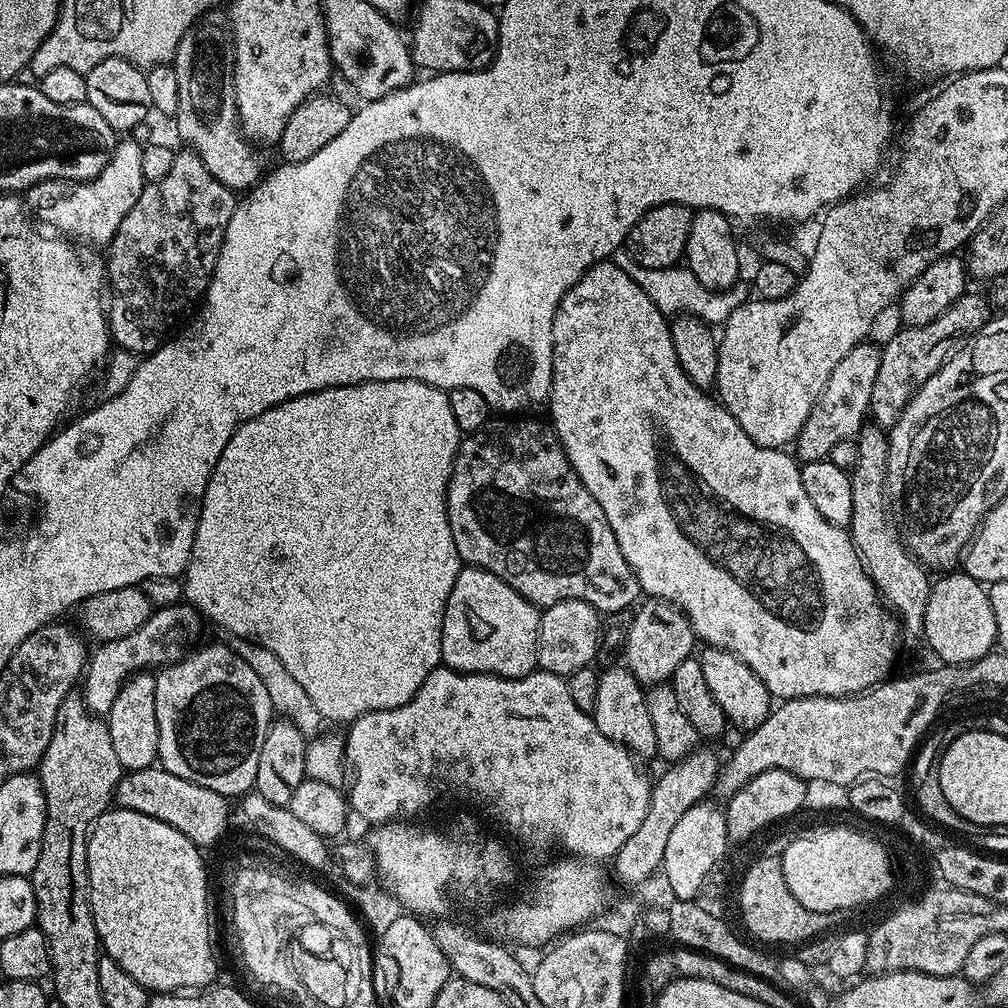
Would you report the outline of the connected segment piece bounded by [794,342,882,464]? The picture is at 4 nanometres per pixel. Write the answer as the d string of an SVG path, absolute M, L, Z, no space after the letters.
M872 343L854 346L850 354L846 354L846 358L834 366L822 394L818 394L818 402L814 402L810 410L810 418L806 418L806 426L802 426L795 438L794 456L797 461L809 464L815 460L826 460L837 442L853 439L859 433L869 415L868 403L874 390L874 378L878 378L878 362L882 351L879 343Z

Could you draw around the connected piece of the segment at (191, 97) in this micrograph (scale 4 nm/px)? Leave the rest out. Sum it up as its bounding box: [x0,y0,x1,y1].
[174,11,266,190]

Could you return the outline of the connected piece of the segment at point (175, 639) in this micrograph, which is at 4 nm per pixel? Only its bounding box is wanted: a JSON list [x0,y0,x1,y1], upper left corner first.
[82,602,202,718]

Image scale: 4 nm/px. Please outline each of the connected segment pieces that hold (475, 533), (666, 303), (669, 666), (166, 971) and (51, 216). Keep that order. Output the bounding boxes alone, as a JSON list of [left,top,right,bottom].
[[448,418,641,614],[614,250,750,326],[623,598,698,686],[88,806,216,994],[26,139,145,246]]

